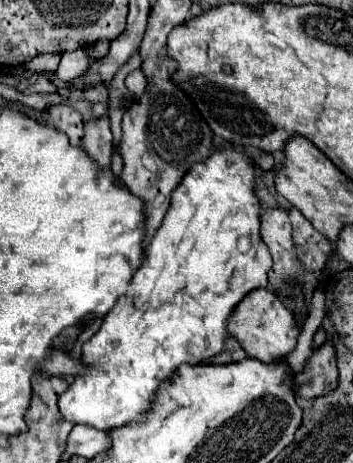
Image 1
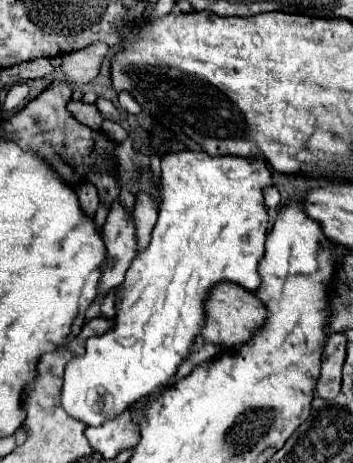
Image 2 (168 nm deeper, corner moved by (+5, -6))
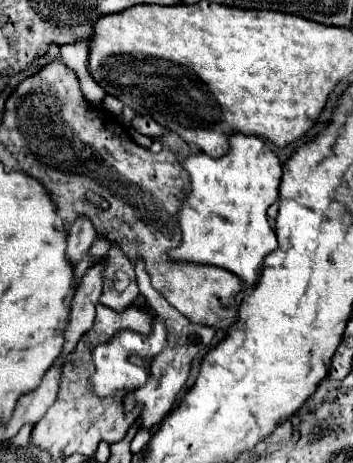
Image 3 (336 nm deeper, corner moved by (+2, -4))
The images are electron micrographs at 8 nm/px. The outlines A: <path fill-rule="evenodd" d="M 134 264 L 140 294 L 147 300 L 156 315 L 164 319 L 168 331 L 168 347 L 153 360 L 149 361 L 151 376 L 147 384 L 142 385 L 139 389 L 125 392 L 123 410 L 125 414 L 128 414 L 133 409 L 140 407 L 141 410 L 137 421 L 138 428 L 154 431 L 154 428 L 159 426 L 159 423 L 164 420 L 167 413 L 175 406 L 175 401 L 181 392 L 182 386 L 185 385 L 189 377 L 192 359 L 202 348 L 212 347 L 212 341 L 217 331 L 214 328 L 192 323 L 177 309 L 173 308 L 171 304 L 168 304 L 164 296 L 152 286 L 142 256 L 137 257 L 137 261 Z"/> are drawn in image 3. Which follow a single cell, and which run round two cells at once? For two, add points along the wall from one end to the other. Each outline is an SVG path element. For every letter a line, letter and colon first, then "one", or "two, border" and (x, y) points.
A: one

